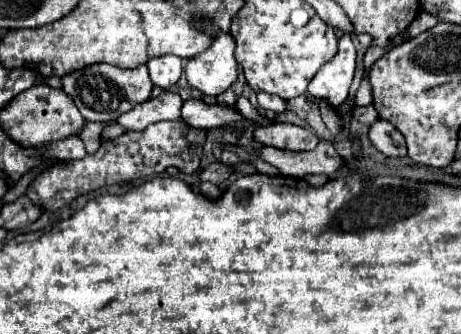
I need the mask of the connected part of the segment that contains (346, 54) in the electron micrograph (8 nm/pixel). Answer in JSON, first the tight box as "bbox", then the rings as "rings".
{"bbox":[307,34,355,106],"rings":[[[341,34],[339,52],[331,62],[321,66],[317,76],[311,80],[307,92],[329,100],[331,106],[339,106],[349,96],[349,86],[355,72],[355,44],[351,36]]]}

